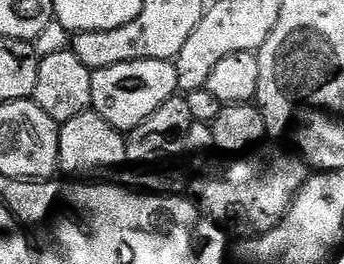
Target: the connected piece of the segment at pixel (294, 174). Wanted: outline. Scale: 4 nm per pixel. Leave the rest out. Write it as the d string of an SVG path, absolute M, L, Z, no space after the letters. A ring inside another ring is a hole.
M295 152L252 156L256 155L240 155L225 160L228 162L221 169L202 174L190 185L191 196L200 206L201 213L240 239L270 232L288 214L292 200L310 176L309 166Z

